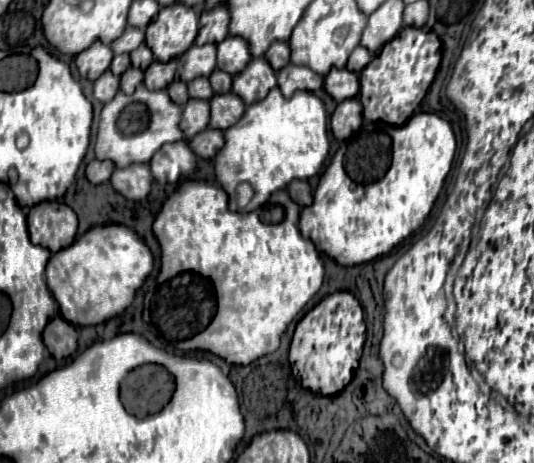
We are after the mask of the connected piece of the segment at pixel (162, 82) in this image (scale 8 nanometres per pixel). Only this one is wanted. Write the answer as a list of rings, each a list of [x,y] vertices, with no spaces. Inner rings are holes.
[[[176,59],[168,63],[152,61],[152,65],[144,73],[144,83],[148,89],[166,89],[172,83],[174,73],[176,73]]]

